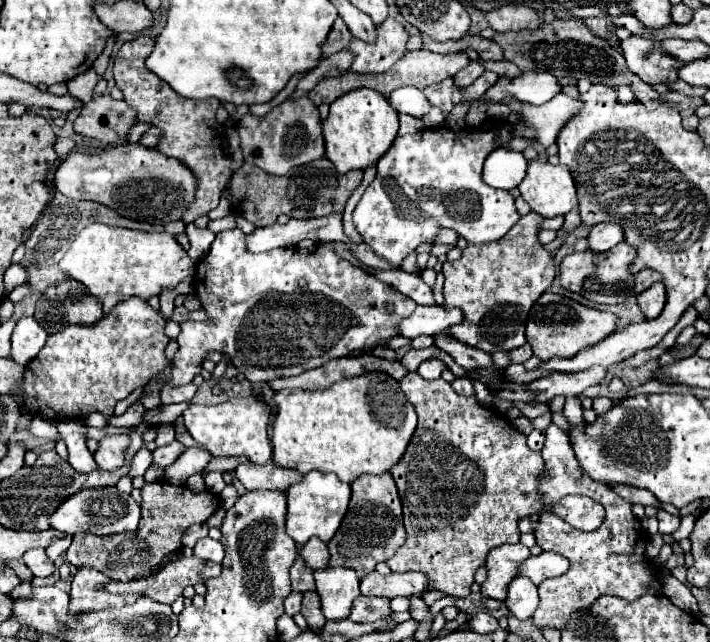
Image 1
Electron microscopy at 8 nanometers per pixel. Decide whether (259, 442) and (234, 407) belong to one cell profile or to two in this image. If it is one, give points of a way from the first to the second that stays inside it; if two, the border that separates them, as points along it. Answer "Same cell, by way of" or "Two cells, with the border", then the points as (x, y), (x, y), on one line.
Same cell, by way of (245, 425)

